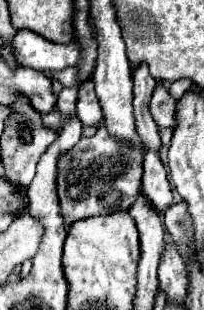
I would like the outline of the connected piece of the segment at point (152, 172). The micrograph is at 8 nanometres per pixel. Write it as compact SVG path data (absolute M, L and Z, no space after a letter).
M148 150L144 156L144 176L142 176L142 190L146 198L154 204L156 212L162 212L172 204L172 190L168 182L166 168L158 156L158 152Z

